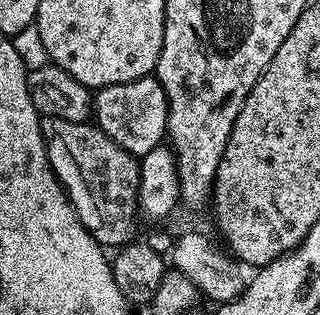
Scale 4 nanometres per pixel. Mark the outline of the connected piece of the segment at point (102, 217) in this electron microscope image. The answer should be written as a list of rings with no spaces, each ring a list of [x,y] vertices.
[[[43,118],[41,125],[47,159],[77,216],[86,220],[87,229],[100,246],[120,248],[127,245],[132,241],[131,229],[135,226],[139,209],[139,158],[109,140],[109,136],[90,121]]]

